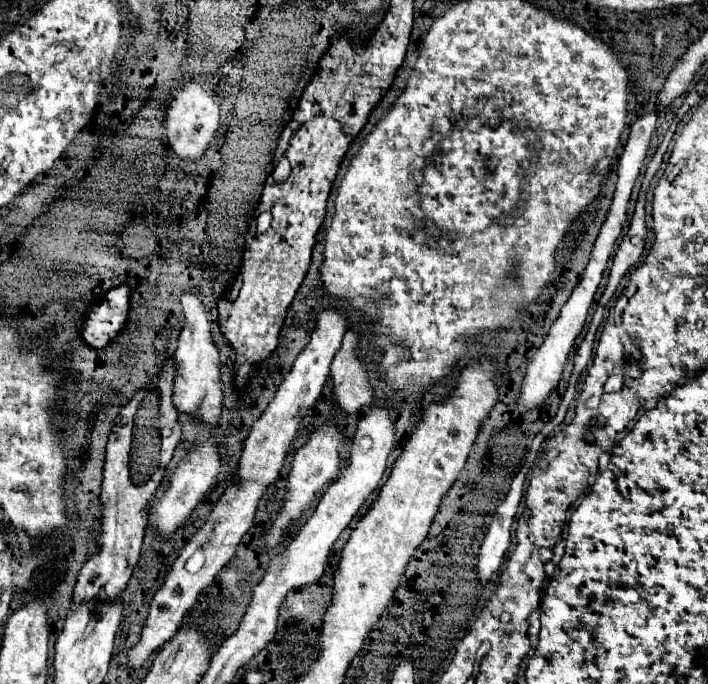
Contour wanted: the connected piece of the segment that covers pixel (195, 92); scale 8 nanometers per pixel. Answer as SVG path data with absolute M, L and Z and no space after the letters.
M186 83L182 89L174 93L174 99L170 101L166 115L166 139L180 159L198 161L216 139L218 127L220 127L220 107L202 87L198 87L196 83Z

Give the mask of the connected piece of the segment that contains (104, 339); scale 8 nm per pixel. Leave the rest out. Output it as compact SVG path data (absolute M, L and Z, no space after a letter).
M120 285L104 293L88 311L82 325L84 341L94 349L104 349L126 329L130 313L130 287Z

